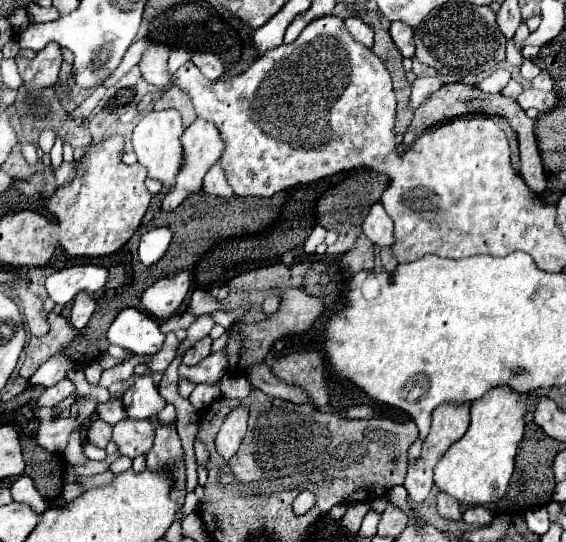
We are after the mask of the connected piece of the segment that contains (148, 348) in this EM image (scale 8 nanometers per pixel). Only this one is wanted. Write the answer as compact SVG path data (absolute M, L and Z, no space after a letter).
M127 308L109 326L107 340L133 354L145 356L161 350L165 334L159 330L159 320L137 308Z

